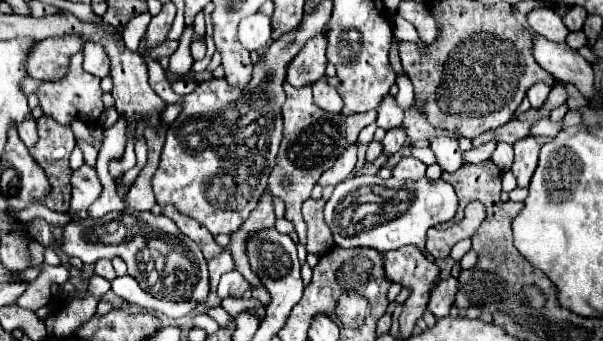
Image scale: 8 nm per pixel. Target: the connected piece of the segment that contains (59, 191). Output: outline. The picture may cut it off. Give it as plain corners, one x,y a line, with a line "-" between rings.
42,115
40,119
36,119
38,123
38,135
40,135
40,141
30,149
30,155
36,159
36,163
44,169
50,185
52,185
52,191
50,195
46,197
46,205
52,209
52,211
58,211
58,213
68,213
68,207
70,207
70,177
72,177
72,169
70,169
70,163
68,163
68,157
76,145
76,137
72,133
70,127
64,127
60,123
56,123
54,119

